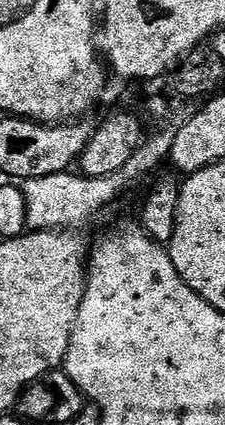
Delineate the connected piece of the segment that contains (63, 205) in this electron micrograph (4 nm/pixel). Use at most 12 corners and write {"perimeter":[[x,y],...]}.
{"perimeter":[[176,130],[149,133],[114,176],[27,179],[33,231],[84,228],[167,163]]}

